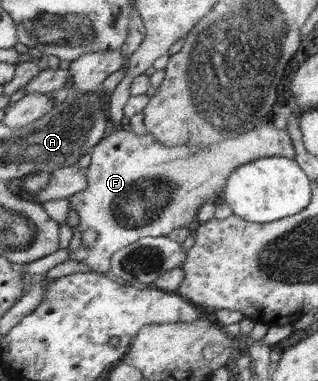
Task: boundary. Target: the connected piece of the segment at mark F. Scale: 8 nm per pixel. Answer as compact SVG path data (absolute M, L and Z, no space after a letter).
M270 120L238 138L218 142L208 149L198 149L196 153L190 151L190 145L160 145L151 134L146 132L144 135L136 135L129 127L124 127L98 142L90 156L91 163L86 168L87 187L67 198L71 208L79 216L79 224L73 227L73 237L69 242L69 259L84 262L93 271L109 275L114 252L147 236L167 237L172 230L186 227L193 220L197 220L197 212L202 204L210 199L220 200L220 192L226 186L234 168L262 157L279 156L293 159L295 149L288 131L278 129Z

